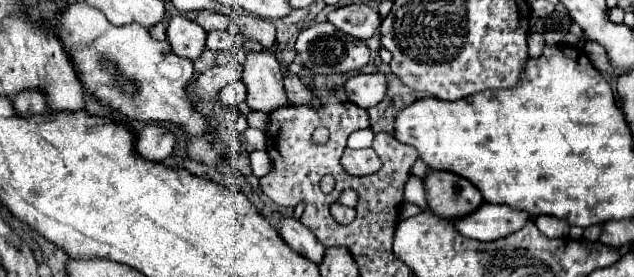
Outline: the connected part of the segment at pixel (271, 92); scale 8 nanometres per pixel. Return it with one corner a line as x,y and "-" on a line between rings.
268,51
248,53
244,65
244,83
248,87
246,103
252,111
270,115
272,111
288,105
288,97
284,93
284,75
276,57

